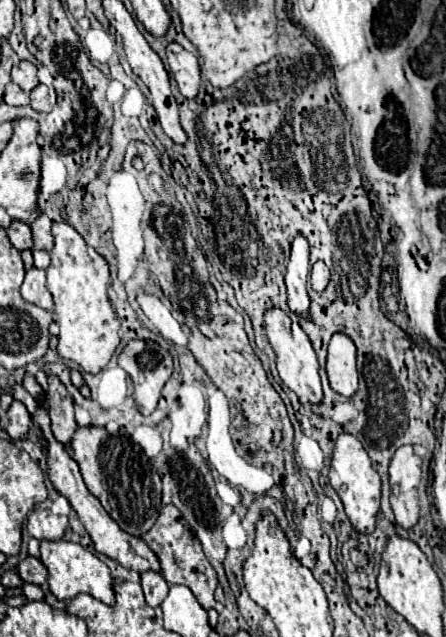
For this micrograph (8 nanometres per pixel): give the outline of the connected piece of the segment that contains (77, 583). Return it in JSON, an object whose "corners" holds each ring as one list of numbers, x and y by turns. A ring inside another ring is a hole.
{"corners":[[41,541,41,561,49,571,49,589,57,599,69,601,79,593,89,593,105,605,111,605,115,601,113,577,109,567,81,545,69,541]]}

